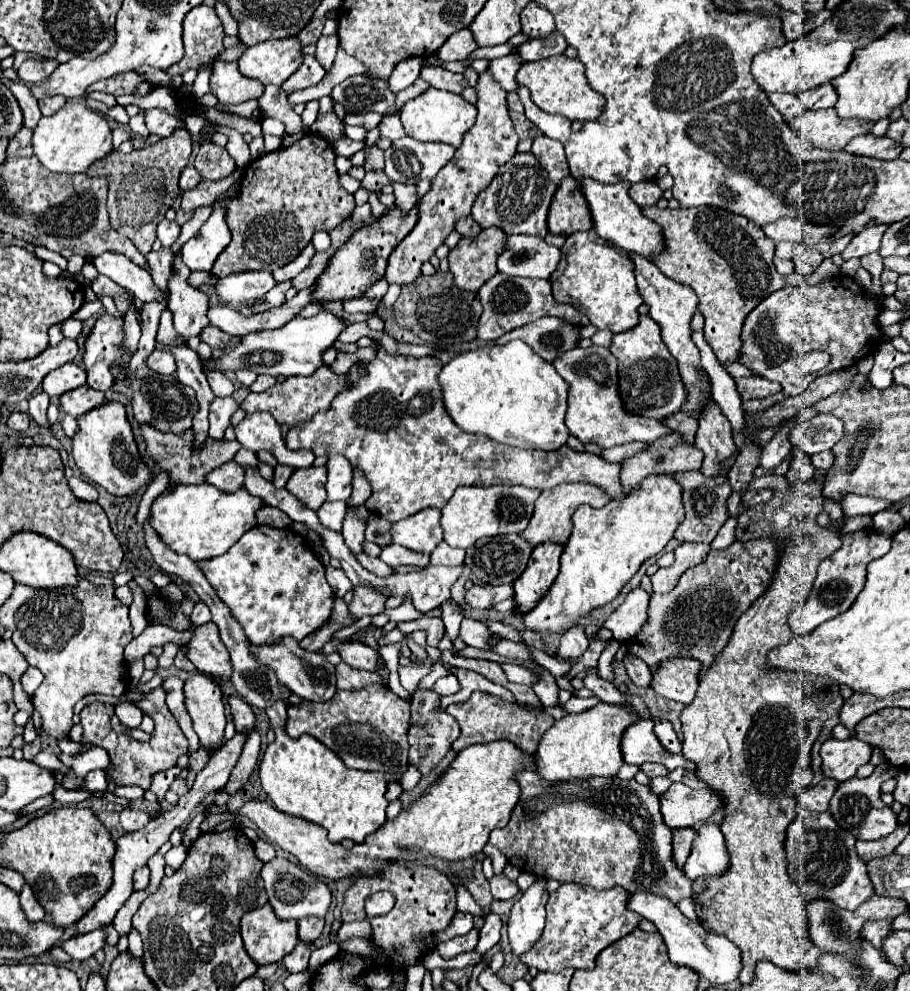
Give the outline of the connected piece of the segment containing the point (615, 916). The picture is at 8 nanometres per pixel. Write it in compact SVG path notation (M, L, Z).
M561 884L555 894L549 894L547 924L543 936L531 948L531 952L521 956L521 962L551 972L559 972L563 968L593 968L595 958L601 950L639 928L643 916L631 912L627 908L627 902L629 892L621 886L609 890L595 890L591 886Z

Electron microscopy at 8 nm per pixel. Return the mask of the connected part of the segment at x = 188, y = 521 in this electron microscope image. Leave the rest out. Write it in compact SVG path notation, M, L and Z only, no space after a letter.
M211 484L199 486L175 486L171 492L163 492L151 506L151 526L159 538L177 554L185 554L191 560L215 558L227 552L257 520L255 512L261 508L261 500L251 496L245 488L235 494L217 490Z

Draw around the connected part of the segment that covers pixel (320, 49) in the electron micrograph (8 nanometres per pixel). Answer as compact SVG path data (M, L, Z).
M321 36L319 42L317 42L315 58L317 58L317 62L325 68L325 72L329 72L331 66L333 66L337 46L339 46L339 38L337 38L337 36Z

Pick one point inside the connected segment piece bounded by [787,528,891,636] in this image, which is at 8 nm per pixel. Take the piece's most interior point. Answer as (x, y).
(840, 578)

